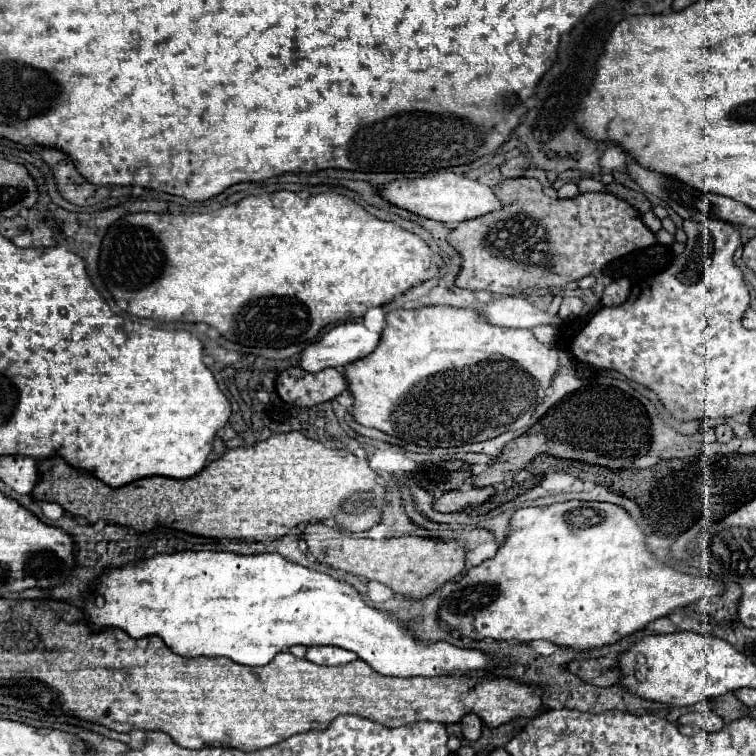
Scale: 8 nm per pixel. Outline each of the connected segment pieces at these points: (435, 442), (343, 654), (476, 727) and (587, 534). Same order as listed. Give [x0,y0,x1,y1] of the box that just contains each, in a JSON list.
[[344,306,558,446],[306,646,356,666],[462,714,482,742],[438,500,724,650]]

